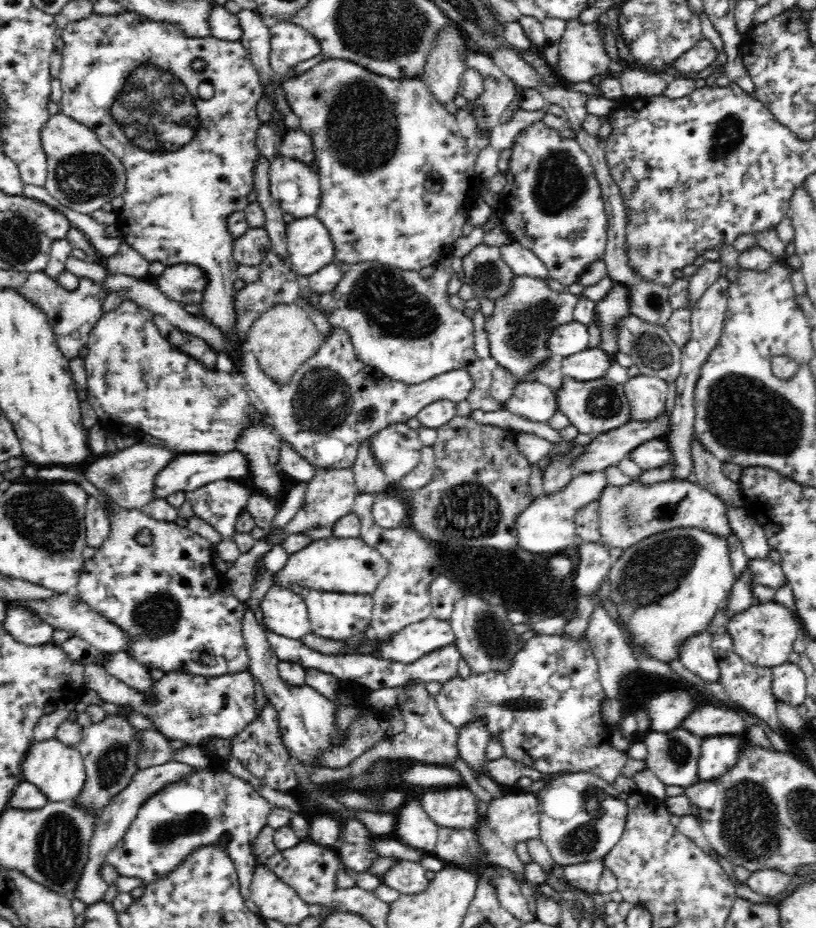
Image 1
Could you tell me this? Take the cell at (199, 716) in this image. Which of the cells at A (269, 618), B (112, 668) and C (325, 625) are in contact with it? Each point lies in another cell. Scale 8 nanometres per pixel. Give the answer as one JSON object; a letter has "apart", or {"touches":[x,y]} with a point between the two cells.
{"A":"apart","B":{"touches":[125,683]},"C":"apart"}

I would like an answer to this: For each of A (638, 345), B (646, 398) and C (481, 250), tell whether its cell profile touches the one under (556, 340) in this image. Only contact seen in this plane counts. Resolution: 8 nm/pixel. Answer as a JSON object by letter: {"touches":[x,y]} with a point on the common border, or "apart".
{"A":"apart","B":"apart","C":"apart"}

